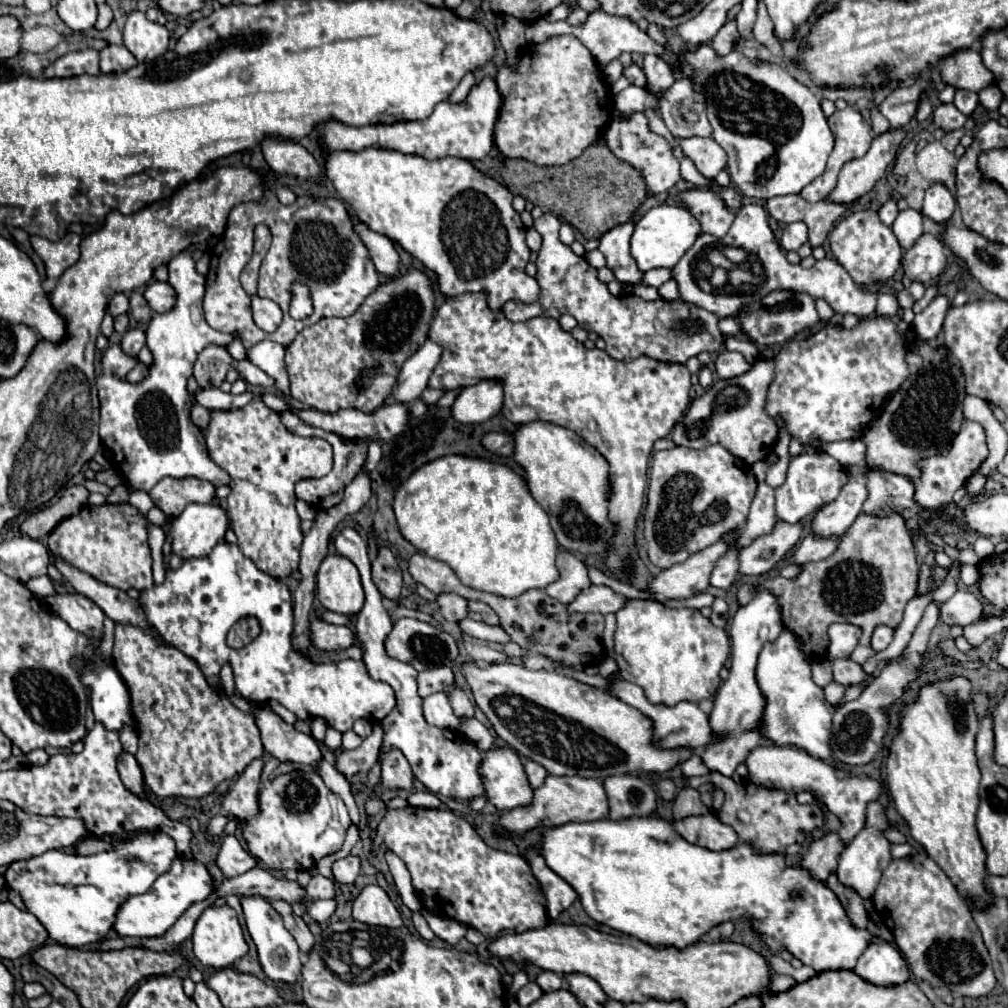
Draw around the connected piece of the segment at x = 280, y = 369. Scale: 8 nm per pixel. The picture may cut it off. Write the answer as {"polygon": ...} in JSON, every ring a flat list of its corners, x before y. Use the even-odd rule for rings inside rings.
{"polygon":[[262,341,248,349,248,359,268,373,282,393,288,393,288,373,284,365,284,347,274,341]]}

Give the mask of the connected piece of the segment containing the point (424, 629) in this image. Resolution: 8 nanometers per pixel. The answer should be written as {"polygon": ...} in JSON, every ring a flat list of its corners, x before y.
{"polygon":[[416,619,394,621,392,631,388,633,384,647,386,647,388,657,410,663,416,671,424,671,424,669,440,667,440,665,452,667,458,657,458,647,456,647,456,641,452,639,452,635,444,633,440,627,432,627,432,625,416,621]]}

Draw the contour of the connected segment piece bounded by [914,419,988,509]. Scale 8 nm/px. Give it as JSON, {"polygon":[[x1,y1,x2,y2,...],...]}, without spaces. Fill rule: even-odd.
{"polygon":[[964,419,962,423,962,431,956,435,948,455,936,455,930,459,922,459,922,463,918,463,922,467,922,475,918,479,914,479,916,485,916,501,924,507,924,509,936,509,944,503,952,501,952,495,962,487,962,483,976,473,976,469,980,467,980,463,986,459,988,449,986,449,986,435,980,423,968,421]]}

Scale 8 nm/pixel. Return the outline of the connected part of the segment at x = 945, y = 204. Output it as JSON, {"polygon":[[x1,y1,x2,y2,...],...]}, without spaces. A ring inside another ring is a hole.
{"polygon":[[934,183,926,189,922,215,932,219,934,223,938,223,938,225,948,223,954,213,954,207,956,207,954,195,942,183]]}

